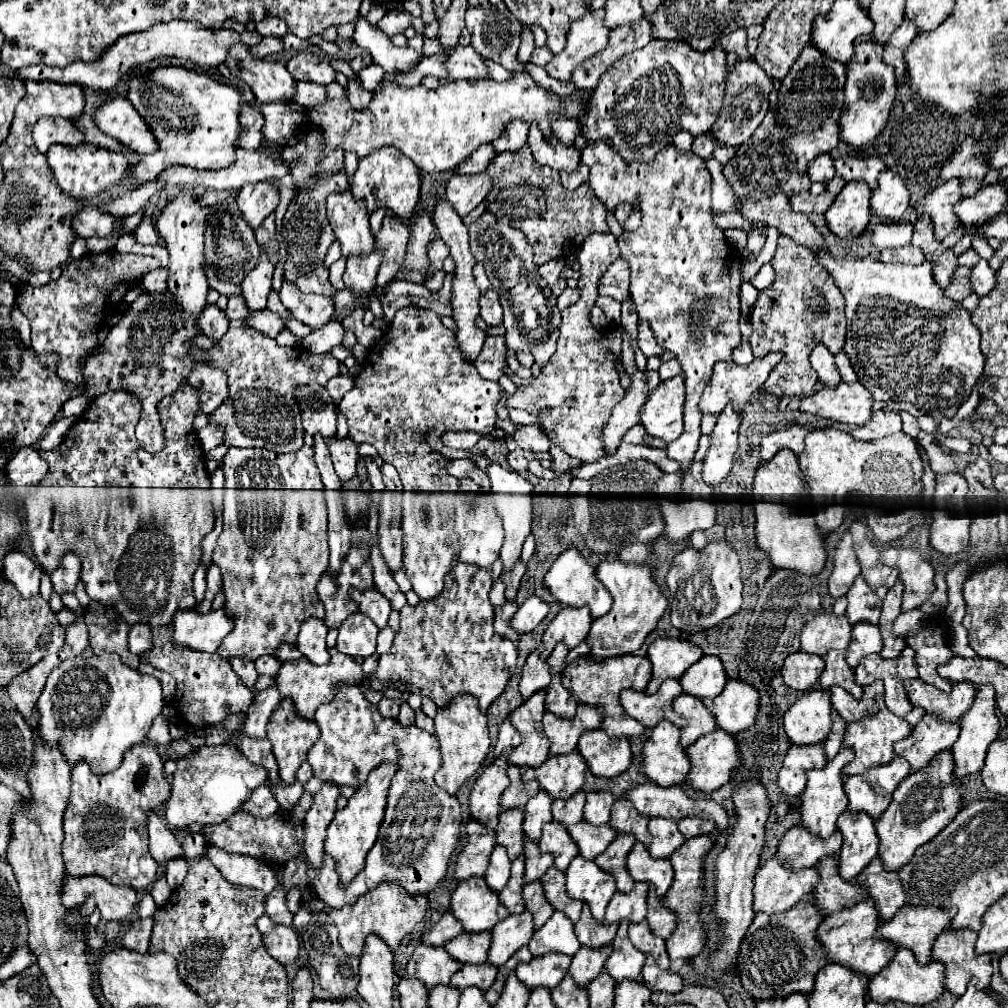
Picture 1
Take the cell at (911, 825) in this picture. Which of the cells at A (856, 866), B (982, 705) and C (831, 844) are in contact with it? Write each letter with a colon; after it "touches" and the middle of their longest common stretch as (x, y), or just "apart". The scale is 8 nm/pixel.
A: touches (878, 837)
B: touches (953, 766)
C: apart

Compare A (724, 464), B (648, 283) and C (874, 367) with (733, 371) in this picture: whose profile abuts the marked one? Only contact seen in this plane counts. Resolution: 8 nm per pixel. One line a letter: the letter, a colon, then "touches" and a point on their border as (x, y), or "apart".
A: touches (731, 406)
B: touches (708, 382)
C: apart

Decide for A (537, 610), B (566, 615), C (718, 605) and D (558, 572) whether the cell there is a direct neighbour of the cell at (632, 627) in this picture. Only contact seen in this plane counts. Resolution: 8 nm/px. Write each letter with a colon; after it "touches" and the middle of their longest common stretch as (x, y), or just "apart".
A: apart
B: touches (589, 629)
C: touches (667, 595)
D: touches (607, 590)

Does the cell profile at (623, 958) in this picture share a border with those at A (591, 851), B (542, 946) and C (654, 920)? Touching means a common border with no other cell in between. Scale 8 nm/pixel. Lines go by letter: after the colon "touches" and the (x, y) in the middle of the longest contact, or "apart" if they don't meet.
A: apart
B: apart
C: apart

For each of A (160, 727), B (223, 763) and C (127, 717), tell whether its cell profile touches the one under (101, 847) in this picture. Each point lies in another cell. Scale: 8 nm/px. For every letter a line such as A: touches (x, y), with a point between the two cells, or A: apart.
A: touches (151, 744)
B: touches (170, 793)
C: touches (109, 771)

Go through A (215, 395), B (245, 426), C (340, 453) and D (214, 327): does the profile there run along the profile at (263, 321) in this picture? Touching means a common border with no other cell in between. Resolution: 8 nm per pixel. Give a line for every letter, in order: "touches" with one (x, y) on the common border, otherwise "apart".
A: apart
B: touches (257, 330)
C: apart
D: apart

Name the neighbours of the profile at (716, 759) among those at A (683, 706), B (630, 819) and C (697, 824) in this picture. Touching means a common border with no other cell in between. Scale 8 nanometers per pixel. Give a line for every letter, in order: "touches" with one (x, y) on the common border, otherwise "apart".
A: touches (702, 735)
B: apart
C: apart

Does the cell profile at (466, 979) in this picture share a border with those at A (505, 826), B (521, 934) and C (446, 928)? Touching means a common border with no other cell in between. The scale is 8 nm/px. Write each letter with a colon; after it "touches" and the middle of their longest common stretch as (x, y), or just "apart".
A: apart
B: touches (491, 963)
C: apart

